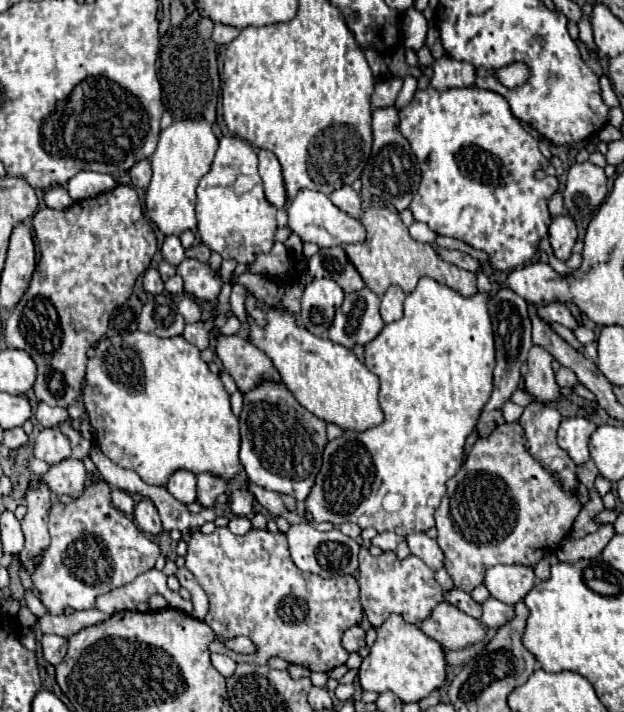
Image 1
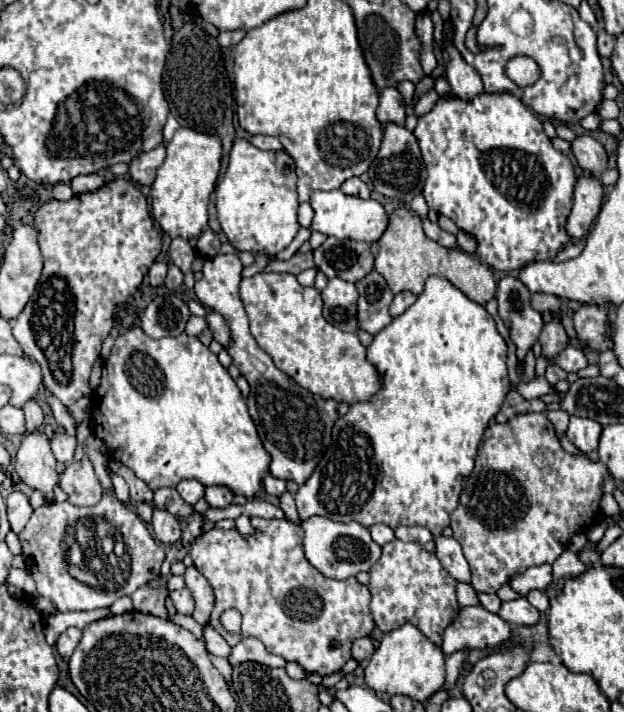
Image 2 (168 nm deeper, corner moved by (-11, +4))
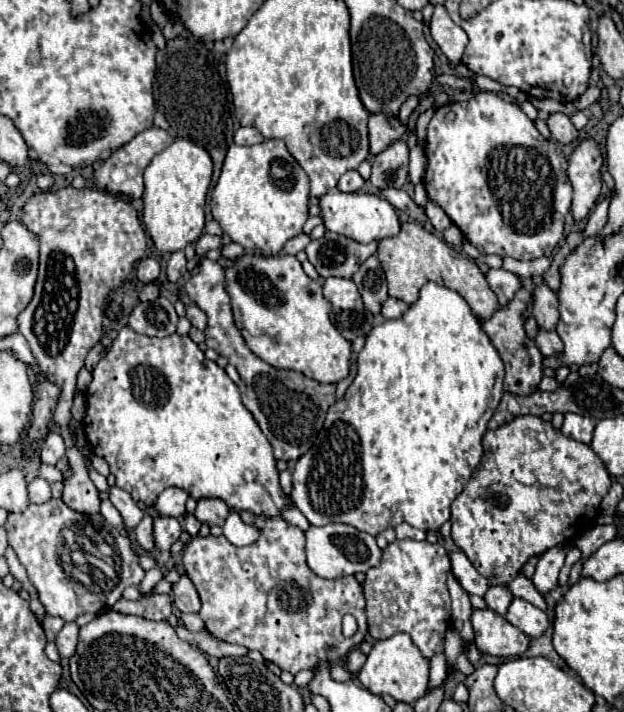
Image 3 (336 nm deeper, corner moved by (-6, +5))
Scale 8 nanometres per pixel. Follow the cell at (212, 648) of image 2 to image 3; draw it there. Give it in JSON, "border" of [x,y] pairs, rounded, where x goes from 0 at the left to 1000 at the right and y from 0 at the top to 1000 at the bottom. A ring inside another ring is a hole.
{"border":[[[296,861],[296,864],[290,864],[290,869],[293,869],[293,881],[300,881],[303,886],[309,886],[309,889],[329,886],[329,875],[322,872],[319,864],[313,864],[313,861]]]}

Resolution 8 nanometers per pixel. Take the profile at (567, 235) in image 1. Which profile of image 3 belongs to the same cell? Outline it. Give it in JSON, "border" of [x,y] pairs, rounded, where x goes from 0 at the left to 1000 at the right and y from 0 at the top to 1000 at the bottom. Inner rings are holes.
{"border":[[[944,192],[931,195],[912,221],[912,254],[918,260],[915,302],[921,310],[934,310],[963,274],[963,232],[966,218],[957,201]]]}

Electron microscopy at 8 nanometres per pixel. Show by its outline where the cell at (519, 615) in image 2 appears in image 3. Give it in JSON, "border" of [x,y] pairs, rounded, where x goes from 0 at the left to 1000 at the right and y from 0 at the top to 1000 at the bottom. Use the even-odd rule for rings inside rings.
{"border":[[[822,841],[822,844],[819,844],[819,853],[813,855],[809,869],[813,869],[819,878],[825,878],[832,886],[838,886],[841,892],[848,892],[848,895],[864,895],[864,892],[870,892],[870,886],[873,886],[877,878],[880,878],[877,864],[873,864],[864,853],[851,850],[851,847],[841,844],[841,841]]]}

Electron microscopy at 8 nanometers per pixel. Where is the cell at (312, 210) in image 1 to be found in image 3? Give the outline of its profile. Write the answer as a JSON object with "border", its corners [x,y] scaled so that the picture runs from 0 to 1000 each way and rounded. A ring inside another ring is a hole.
{"border":[[[543,265],[527,268],[511,279],[514,299],[511,305],[518,308],[518,316],[543,330],[553,330],[559,336],[569,336],[575,341],[595,341],[595,338],[611,338],[617,333],[630,333],[639,327],[639,305],[630,294],[627,285],[620,285],[607,274],[591,274],[591,271],[550,271]]]}

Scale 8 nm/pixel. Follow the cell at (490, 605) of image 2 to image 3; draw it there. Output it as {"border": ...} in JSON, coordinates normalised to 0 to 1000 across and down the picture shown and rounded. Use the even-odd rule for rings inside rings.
{"border":[[[796,822],[796,824],[787,824],[787,827],[777,833],[774,841],[777,841],[777,847],[780,847],[784,855],[790,855],[790,858],[800,861],[800,864],[809,864],[809,858],[813,858],[822,836],[816,833],[813,824]]]}

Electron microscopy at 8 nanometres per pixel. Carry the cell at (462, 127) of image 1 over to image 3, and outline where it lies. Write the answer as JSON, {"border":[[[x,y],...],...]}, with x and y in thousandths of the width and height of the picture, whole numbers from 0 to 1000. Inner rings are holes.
{"border":[[[768,128],[755,142],[720,145],[697,153],[684,176],[681,249],[688,282],[700,285],[739,322],[745,336],[774,358],[822,361],[854,367],[883,358],[902,336],[905,302],[915,294],[915,254],[909,251],[909,223],[893,201],[877,198],[832,147],[796,131]]]}

